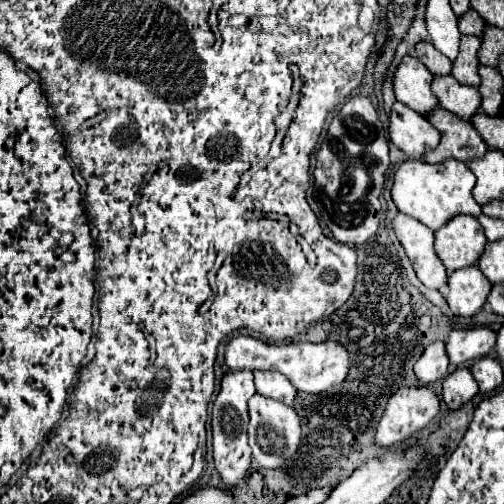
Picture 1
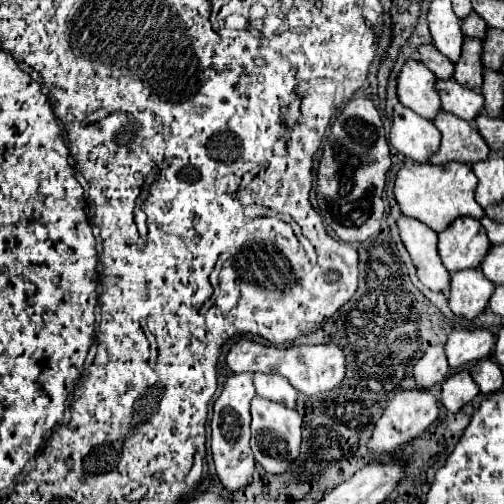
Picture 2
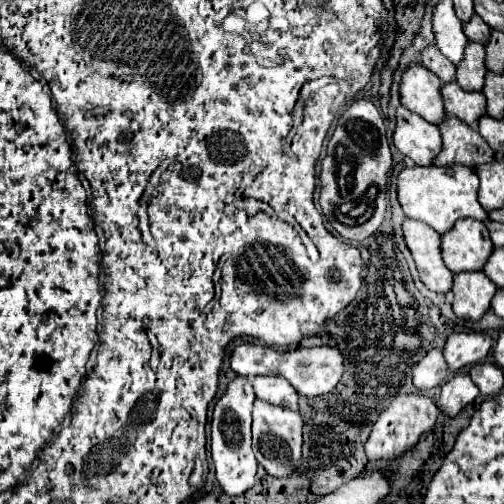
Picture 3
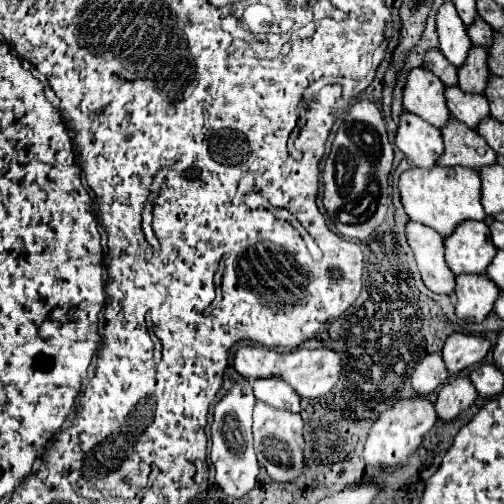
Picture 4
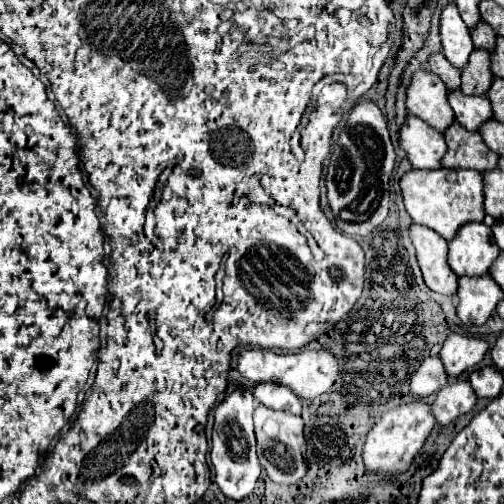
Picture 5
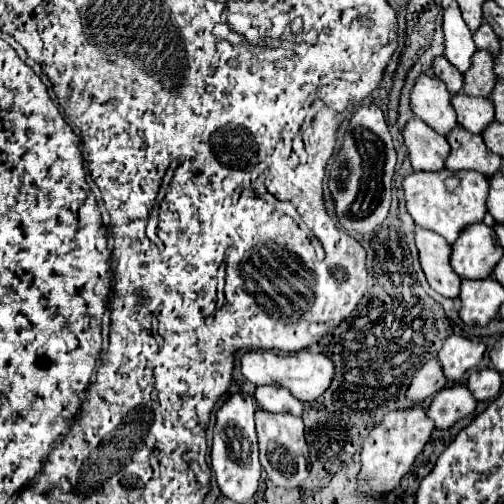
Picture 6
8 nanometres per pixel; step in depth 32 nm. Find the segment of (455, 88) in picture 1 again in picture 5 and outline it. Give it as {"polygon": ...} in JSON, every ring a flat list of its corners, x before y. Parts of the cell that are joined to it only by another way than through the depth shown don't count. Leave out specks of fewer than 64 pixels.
{"polygon":[[450,92,448,100,456,114,456,120,470,132,478,132,482,124,492,120,492,104,488,104,486,96,466,96,462,92]]}

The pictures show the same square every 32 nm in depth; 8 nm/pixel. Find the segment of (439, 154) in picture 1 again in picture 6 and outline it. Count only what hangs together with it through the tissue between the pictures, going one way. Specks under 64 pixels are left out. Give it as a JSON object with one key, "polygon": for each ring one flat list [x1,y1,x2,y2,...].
{"polygon":[[460,126,448,134,448,142,452,152,446,160,446,168,452,172,474,170,486,176,494,176,502,166,502,158,494,152,488,152,482,136,472,136]]}

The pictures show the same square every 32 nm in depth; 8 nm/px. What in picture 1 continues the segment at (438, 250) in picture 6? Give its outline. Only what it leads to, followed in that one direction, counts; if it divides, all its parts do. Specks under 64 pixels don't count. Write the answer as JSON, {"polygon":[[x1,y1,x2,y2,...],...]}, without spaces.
{"polygon":[[398,214,394,218,394,230,404,246,418,280,432,290,444,290,448,286,448,272,440,264,440,258,436,256,434,250,434,232,424,226,422,222,408,218,406,214]]}

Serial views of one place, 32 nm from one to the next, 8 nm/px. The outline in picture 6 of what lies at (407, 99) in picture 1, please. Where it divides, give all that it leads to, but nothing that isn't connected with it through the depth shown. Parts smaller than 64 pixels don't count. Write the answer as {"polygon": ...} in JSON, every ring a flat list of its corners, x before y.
{"polygon":[[422,74,416,80,410,104,414,114,442,136,446,136,446,132,452,132,452,128,458,126,446,84,436,80,436,76]]}

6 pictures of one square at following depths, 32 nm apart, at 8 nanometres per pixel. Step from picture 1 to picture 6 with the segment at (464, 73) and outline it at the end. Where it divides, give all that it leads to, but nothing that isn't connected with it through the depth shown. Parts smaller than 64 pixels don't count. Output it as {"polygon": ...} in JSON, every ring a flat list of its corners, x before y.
{"polygon":[[478,50,472,56,472,68,464,74,464,94,468,96,482,96,490,98,492,88,496,86,496,74,494,74,494,58,490,52]]}

